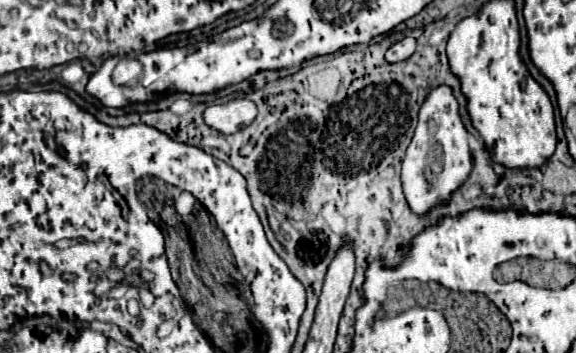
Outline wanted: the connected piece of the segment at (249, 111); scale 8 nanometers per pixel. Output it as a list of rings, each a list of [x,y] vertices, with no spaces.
[[[233,99],[225,105],[211,105],[205,109],[205,123],[223,135],[237,133],[239,129],[251,125],[255,117],[257,107],[251,99]]]

